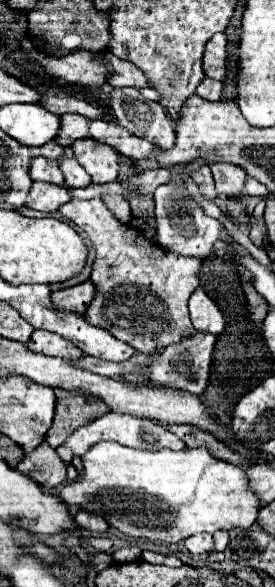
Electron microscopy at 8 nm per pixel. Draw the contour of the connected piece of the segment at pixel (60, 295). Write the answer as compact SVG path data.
M84 281L80 285L60 289L52 293L52 303L66 311L86 311L90 301L96 295L96 285L92 281Z

